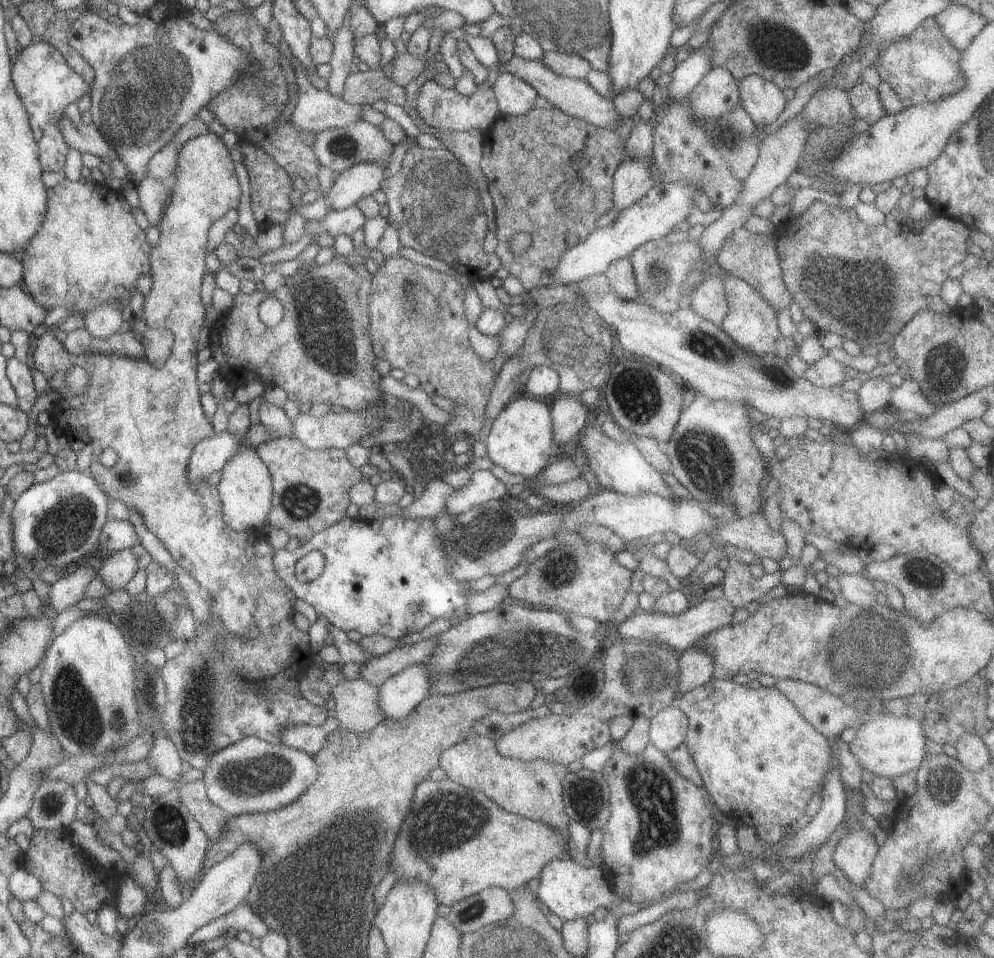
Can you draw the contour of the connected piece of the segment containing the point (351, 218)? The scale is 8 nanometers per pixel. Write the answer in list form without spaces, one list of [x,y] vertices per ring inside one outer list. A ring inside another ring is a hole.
[[[356,205],[349,206],[345,210],[332,210],[327,212],[321,220],[305,221],[303,226],[303,235],[316,238],[320,234],[329,234],[335,238],[336,236],[350,236],[355,230],[359,230],[366,218],[359,212]]]

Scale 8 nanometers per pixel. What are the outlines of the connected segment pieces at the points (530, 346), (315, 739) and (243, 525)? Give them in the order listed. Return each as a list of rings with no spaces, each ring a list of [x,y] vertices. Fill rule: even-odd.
[[[577,301],[573,303],[557,303],[553,307],[539,310],[535,320],[533,320],[533,324],[531,324],[527,334],[525,334],[525,340],[523,340],[521,348],[502,364],[498,375],[495,377],[487,404],[484,406],[483,422],[485,420],[495,420],[497,414],[515,396],[517,393],[516,377],[518,371],[522,368],[530,369],[534,366],[544,366],[555,370],[558,376],[558,395],[578,396],[578,394],[589,388],[599,388],[607,380],[607,376],[611,372],[609,352],[611,352],[611,336],[613,335],[614,332],[610,326],[601,322],[601,319],[595,312],[587,307],[583,307]]]
[[[297,724],[283,728],[280,742],[288,747],[305,752],[305,754],[314,755],[325,742],[326,732],[321,725]]]
[[[239,448],[213,478],[223,522],[235,532],[255,532],[266,522],[271,508],[272,484],[267,467],[253,448]]]

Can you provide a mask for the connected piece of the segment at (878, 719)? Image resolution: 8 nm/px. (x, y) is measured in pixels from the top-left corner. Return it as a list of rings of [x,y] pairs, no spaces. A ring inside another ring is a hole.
[[[880,701],[869,703],[866,712],[869,720],[856,729],[853,740],[848,742],[849,750],[855,756],[859,768],[871,772],[872,775],[890,779],[914,771],[926,754],[922,723],[908,716],[885,714]]]

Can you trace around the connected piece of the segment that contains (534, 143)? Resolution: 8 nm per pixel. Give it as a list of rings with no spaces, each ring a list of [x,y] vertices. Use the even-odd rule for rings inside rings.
[[[538,96],[529,112],[517,116],[498,115],[493,125],[483,132],[481,152],[485,160],[492,160],[494,172],[493,180],[487,181],[488,192],[494,206],[494,232],[497,239],[494,253],[499,257],[500,266],[519,280],[525,292],[551,285],[551,272],[557,266],[561,254],[591,234],[596,229],[595,220],[612,208],[612,174],[624,158],[623,145],[633,125],[629,117],[620,117],[613,128],[602,129],[566,115],[543,97]],[[561,182],[569,182],[571,184],[569,188],[573,188],[575,184],[585,186],[589,194],[593,194],[589,198],[589,204],[577,208],[577,212],[573,214],[571,210],[563,208],[561,206],[563,200],[555,198],[555,194],[559,194]],[[512,233],[530,234],[531,246],[523,254],[509,252],[506,239]]]

